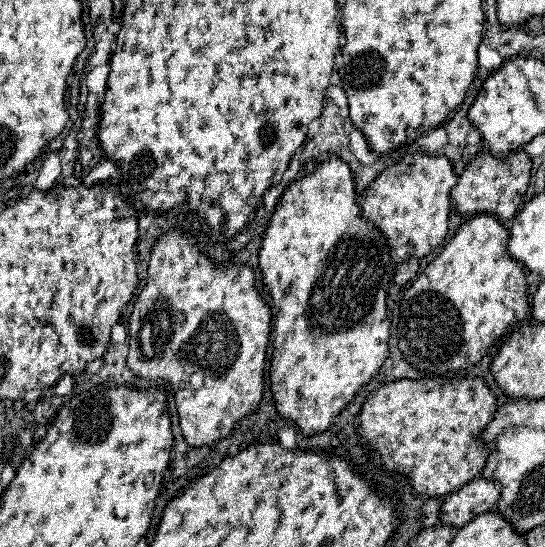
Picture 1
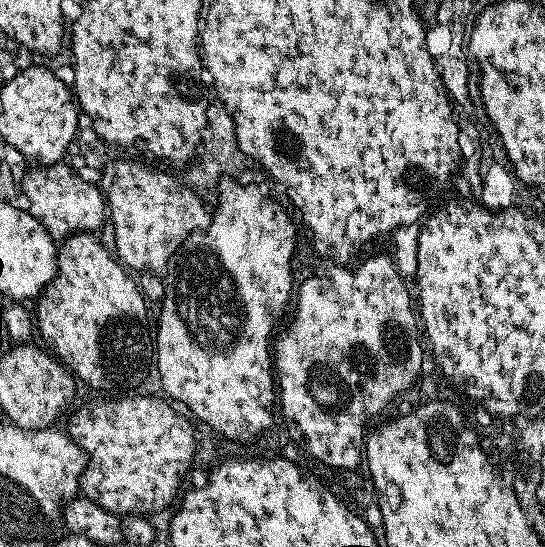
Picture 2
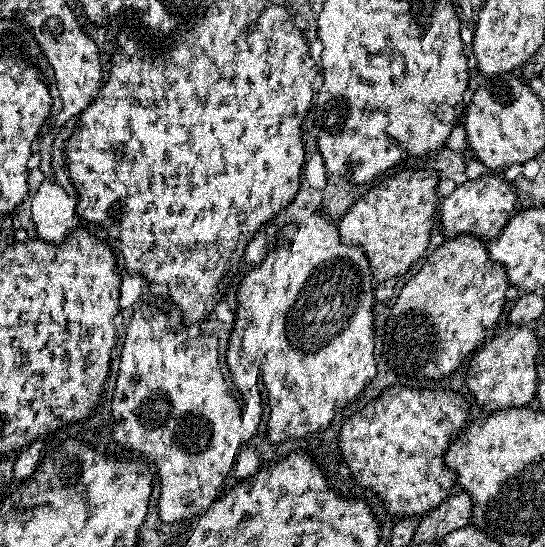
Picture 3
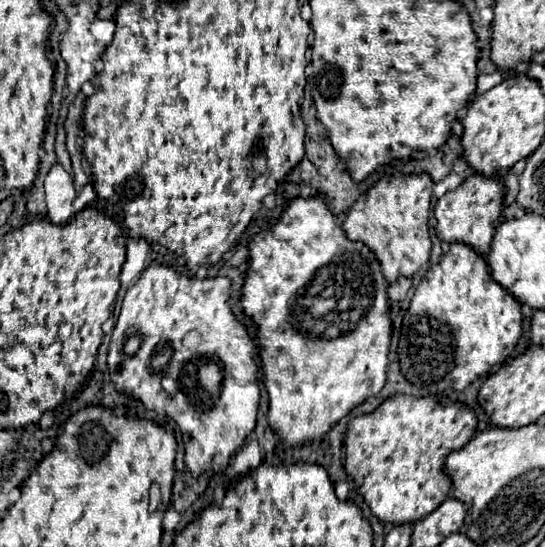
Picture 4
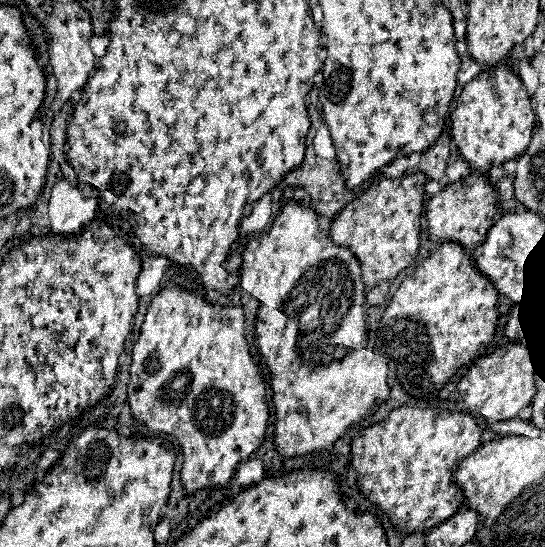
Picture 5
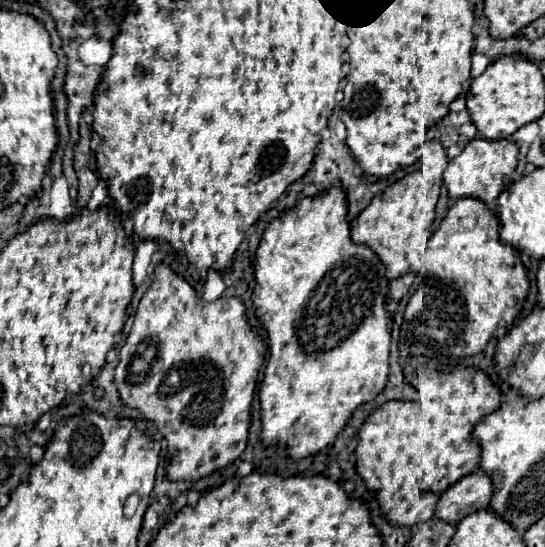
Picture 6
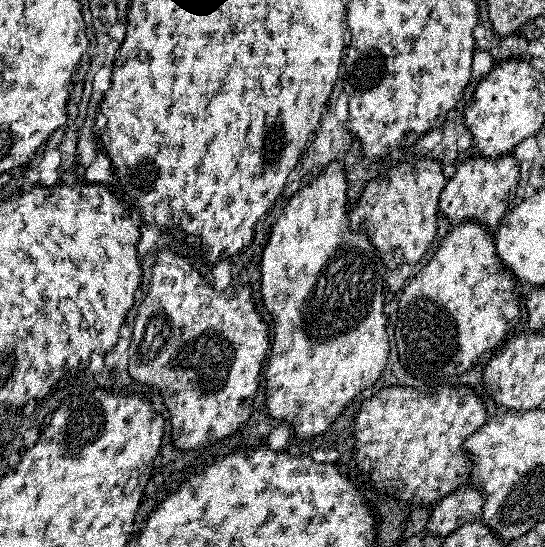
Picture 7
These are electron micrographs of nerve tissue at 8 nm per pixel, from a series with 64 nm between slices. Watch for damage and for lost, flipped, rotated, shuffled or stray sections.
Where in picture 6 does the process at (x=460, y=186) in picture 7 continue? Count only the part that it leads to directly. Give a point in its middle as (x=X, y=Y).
(x=482, y=170)

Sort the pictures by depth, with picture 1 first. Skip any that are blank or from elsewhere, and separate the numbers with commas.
1, 7, 6, 2, 4, 5, 3

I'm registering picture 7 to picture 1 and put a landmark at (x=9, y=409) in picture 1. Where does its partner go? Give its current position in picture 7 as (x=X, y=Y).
(x=8, y=406)

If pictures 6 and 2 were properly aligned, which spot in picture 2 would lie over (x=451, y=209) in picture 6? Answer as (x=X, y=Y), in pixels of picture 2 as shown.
(x=96, y=237)

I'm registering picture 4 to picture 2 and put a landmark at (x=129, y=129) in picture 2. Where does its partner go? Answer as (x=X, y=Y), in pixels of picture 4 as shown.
(x=406, y=129)

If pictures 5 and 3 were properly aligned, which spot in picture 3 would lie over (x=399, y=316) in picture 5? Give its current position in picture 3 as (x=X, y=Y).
(x=410, y=303)

